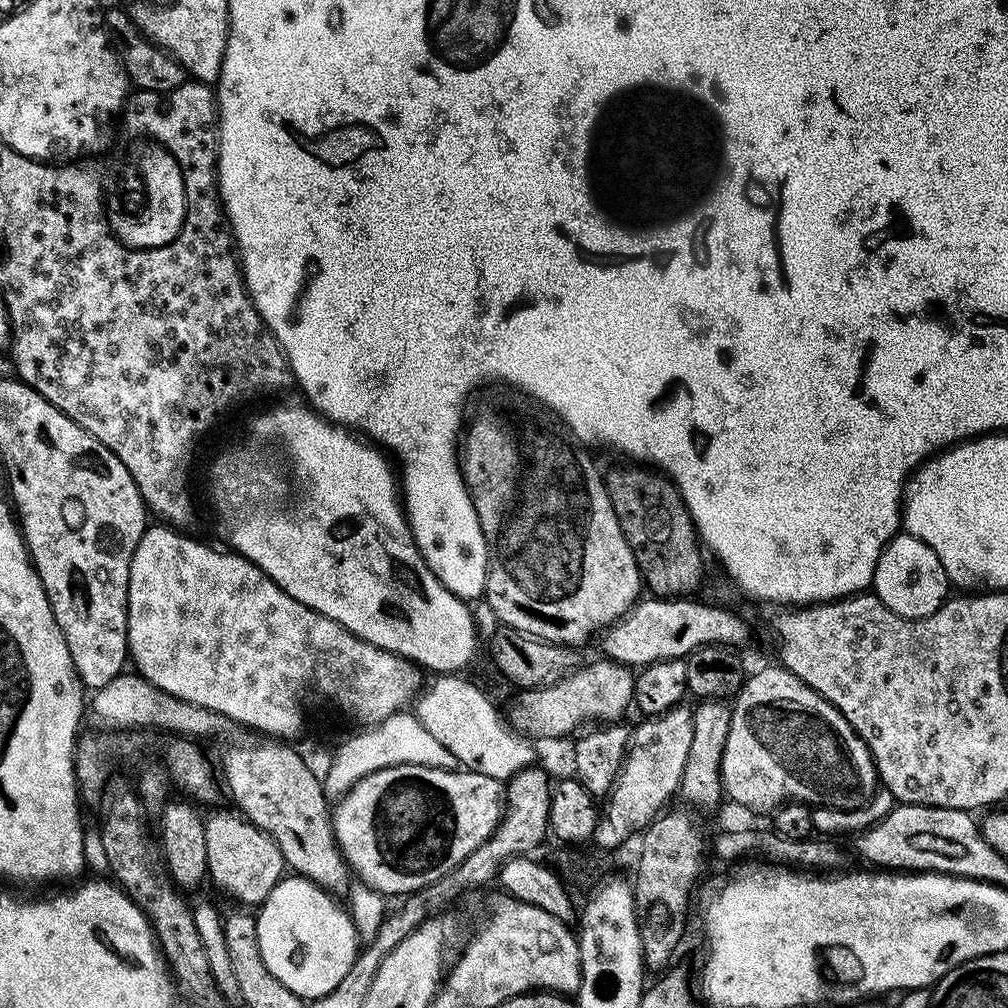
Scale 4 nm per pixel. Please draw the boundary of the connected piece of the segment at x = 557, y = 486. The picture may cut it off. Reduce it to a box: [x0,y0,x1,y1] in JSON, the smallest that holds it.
[458,391,641,646]

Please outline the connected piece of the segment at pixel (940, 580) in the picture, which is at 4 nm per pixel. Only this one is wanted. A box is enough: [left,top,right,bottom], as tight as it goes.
[871,532,950,620]

